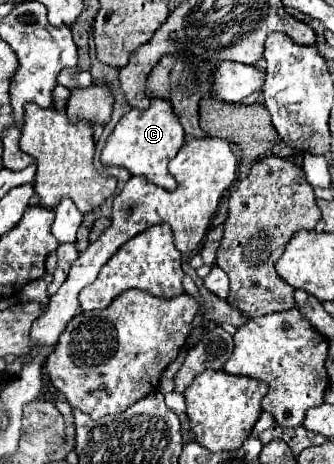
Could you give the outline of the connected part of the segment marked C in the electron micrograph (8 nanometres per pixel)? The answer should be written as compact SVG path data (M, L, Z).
M152 99L148 109L132 109L126 113L114 131L110 133L106 147L102 151L102 165L112 167L124 167L130 171L130 175L140 175L148 183L158 185L166 191L176 189L176 179L168 173L170 159L176 157L178 149L184 145L184 129L178 123L178 117L164 99Z

